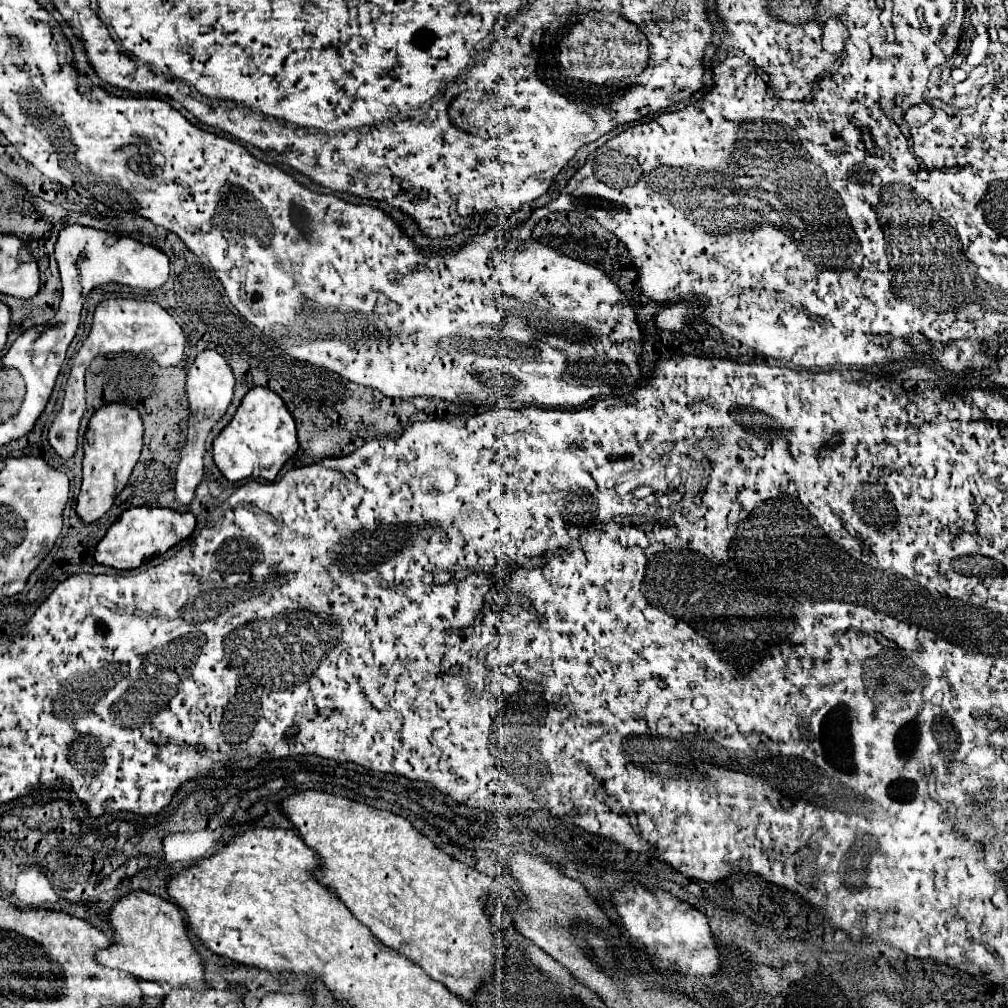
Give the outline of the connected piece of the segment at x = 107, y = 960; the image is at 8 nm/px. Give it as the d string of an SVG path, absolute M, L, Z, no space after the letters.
M131 892L121 898L111 910L111 938L115 946L111 950L101 950L97 962L107 968L117 968L137 976L139 980L165 982L173 988L205 986L203 958L195 950L193 942L187 936L187 924L181 916L183 912L173 902L153 896L147 892Z

